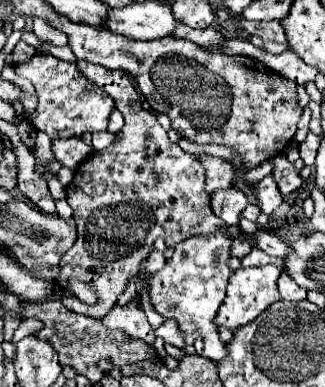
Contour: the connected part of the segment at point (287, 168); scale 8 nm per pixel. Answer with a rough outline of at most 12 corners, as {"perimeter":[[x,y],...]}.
{"perimeter":[[284,155],[272,163],[282,195],[302,185],[298,171]]}

